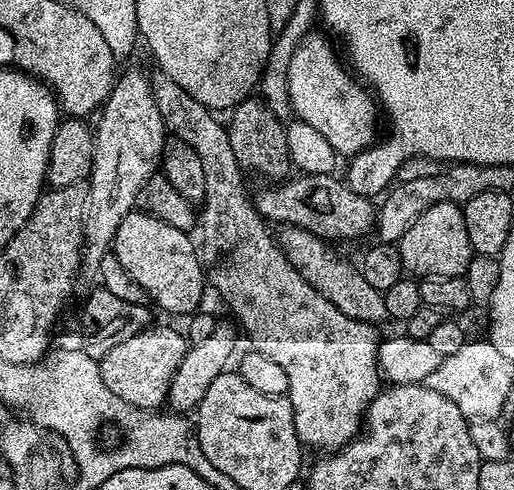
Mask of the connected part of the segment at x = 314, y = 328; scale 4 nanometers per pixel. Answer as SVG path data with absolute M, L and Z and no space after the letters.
M155 71L150 74L151 90L153 91L153 101L157 103L157 111L161 111L161 119L163 127L168 134L176 141L184 141L189 143L189 147L193 147L197 151L197 155L201 158L201 168L205 171L205 200L201 205L201 229L203 225L203 245L201 241L201 260L205 270L206 280L223 296L223 301L229 308L235 312L234 320L237 322L238 328L247 332L247 337L251 340L250 348L256 353L266 355L267 358L273 359L273 363L277 363L285 370L285 375L289 375L289 387L287 388L287 398L291 401L293 407L293 423L297 427L297 435L299 436L299 444L311 449L323 449L319 451L334 451L343 449L350 441L354 441L360 436L361 426L364 424L367 416L367 409L373 403L373 399L381 391L381 374L379 372L379 342L381 340L380 331L376 326L370 325L368 321L358 321L357 319L349 319L349 315L345 315L345 311L337 311L337 307L333 307L333 303L329 303L329 299L325 299L325 295L321 295L310 285L303 276L298 273L293 267L293 263L289 263L289 259L284 255L283 250L279 248L276 238L273 233L270 233L268 222L264 221L263 216L255 210L255 202L252 194L247 194L247 189L243 186L243 177L245 178L245 170L237 163L237 155L233 155L233 147L229 143L229 135L227 134L227 126L221 120L218 121L216 114L212 110L206 109L197 99L193 99L193 95L189 95L189 91L185 91L185 87L181 87L181 83L173 83L173 79L169 79L169 75Z

